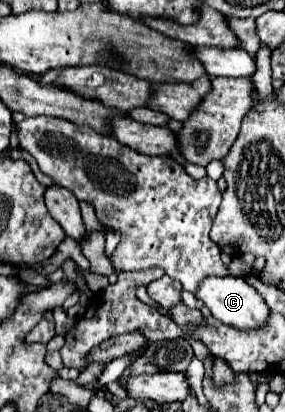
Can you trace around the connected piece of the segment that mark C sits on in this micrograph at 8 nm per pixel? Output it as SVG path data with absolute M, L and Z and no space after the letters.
M207 277L199 285L199 291L195 291L195 297L205 303L205 307L211 311L215 319L227 325L235 325L239 329L257 329L259 325L267 323L269 307L263 301L263 297L251 287L247 281L239 277Z

